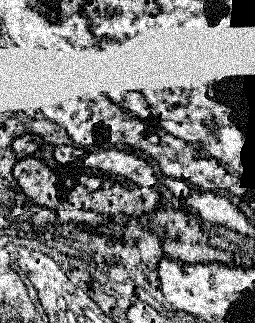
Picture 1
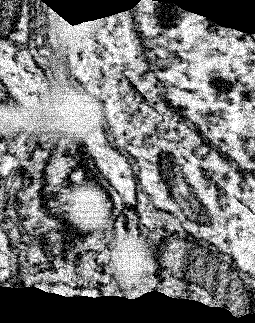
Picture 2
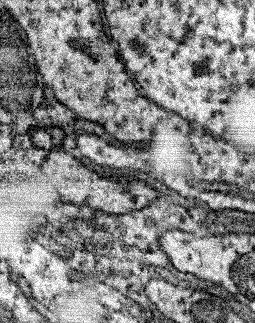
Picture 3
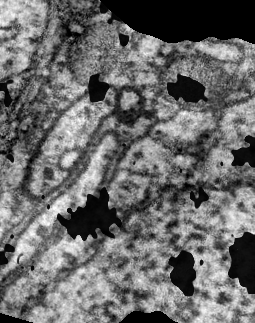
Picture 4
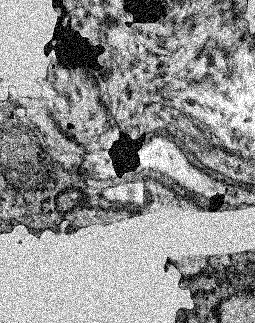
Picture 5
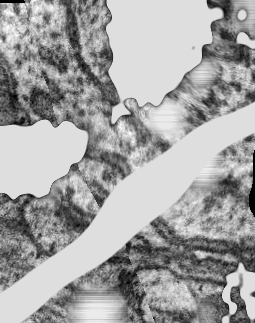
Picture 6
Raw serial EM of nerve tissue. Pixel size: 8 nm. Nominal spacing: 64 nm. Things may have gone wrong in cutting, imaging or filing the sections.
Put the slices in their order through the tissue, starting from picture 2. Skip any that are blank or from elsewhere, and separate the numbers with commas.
2, 6, 3, 1, 4, 5

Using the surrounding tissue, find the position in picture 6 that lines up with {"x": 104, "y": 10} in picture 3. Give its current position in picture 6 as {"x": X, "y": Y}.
{"x": 68, "y": 24}

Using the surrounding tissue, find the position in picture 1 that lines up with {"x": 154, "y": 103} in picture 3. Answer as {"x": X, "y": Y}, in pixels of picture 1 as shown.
{"x": 122, "y": 110}

